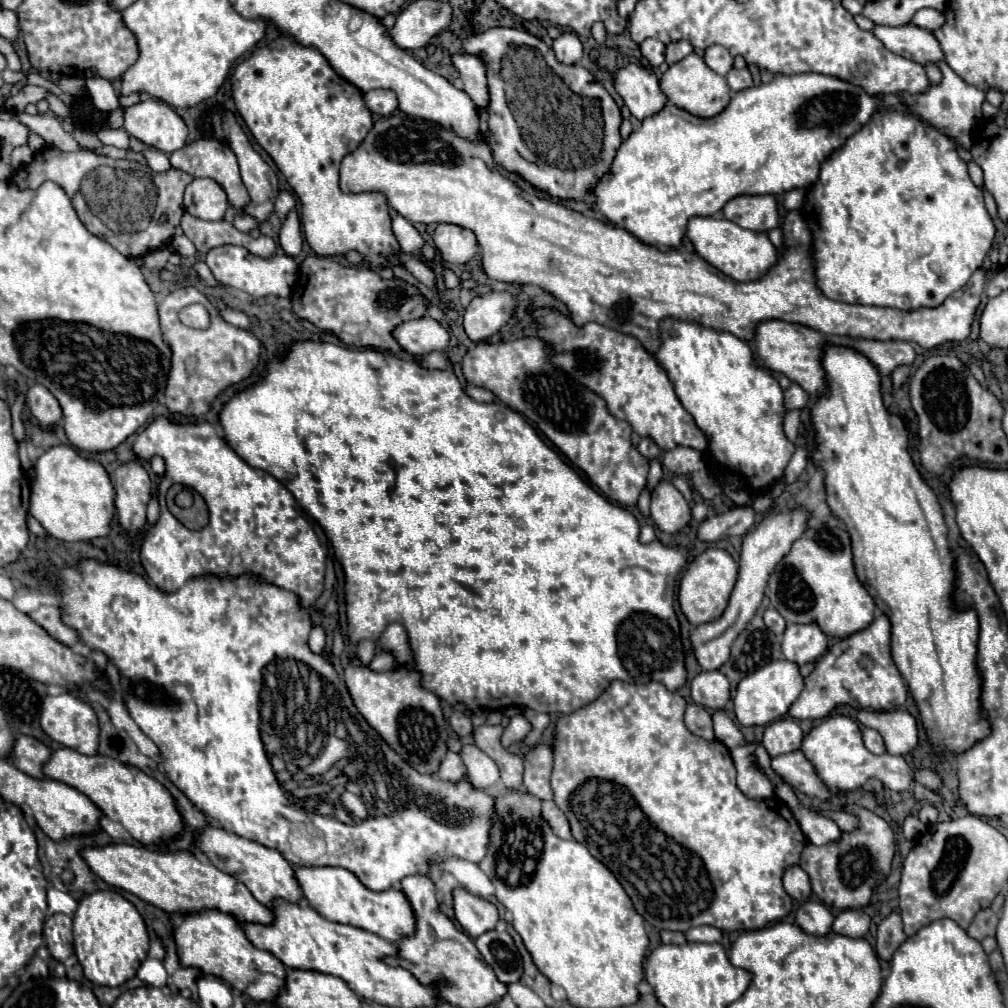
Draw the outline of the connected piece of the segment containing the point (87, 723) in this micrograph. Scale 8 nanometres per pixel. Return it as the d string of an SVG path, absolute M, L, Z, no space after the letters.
M62 692L58 696L46 696L44 698L44 706L42 706L42 718L40 718L40 726L42 730L56 740L58 744L72 748L76 752L84 752L84 754L96 754L98 748L98 736L100 736L100 726L98 726L98 716L92 710L92 706L82 700L80 696L72 694L72 692Z

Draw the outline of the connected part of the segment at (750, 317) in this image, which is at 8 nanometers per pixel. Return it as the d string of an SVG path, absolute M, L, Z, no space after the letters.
M380 118L374 124L372 132L366 136L366 140L342 160L340 188L344 192L384 192L388 204L410 222L448 222L472 230L480 248L484 250L484 270L492 280L502 280L510 284L534 284L562 300L578 326L584 326L586 322L598 322L602 326L616 328L624 334L636 336L650 354L656 354L660 348L660 322L664 318L696 322L712 330L730 332L740 340L752 340L756 324L772 318L804 324L826 338L848 336L882 342L903 340L916 342L922 348L934 348L942 342L964 340L970 334L970 324L984 290L986 273L983 269L976 270L964 288L948 296L938 308L908 311L846 304L826 298L816 286L812 254L808 246L788 250L788 254L784 254L782 260L778 260L762 278L738 282L730 276L724 276L706 260L700 262L700 256L694 252L686 252L684 256L684 252L678 250L644 244L624 228L616 228L598 218L588 218L564 204L556 204L554 200L538 198L520 190L512 180L502 176L498 170L490 170L484 164L484 160L480 158L482 146L482 142L464 140L452 130L446 130L438 124L420 118Z

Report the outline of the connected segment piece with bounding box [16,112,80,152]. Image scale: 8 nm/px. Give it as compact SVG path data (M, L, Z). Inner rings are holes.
M20 112L16 114L16 118L34 134L42 136L46 140L46 144L50 146L56 146L60 150L66 150L66 152L76 152L80 150L78 142L68 134L64 132L62 124L58 124L58 118L54 114L26 114L26 112Z

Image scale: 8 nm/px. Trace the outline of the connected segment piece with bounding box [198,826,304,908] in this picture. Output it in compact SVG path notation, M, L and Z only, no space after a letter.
M208 826L202 832L198 844L200 844L200 850L212 860L212 864L218 870L244 882L246 888L252 892L252 896L266 908L272 908L272 900L276 900L276 898L288 900L290 904L304 902L304 892L300 892L300 884L296 884L294 866L278 850L266 848L262 844L256 844L252 840L240 838L232 832L226 832L226 830L214 828L214 826Z

